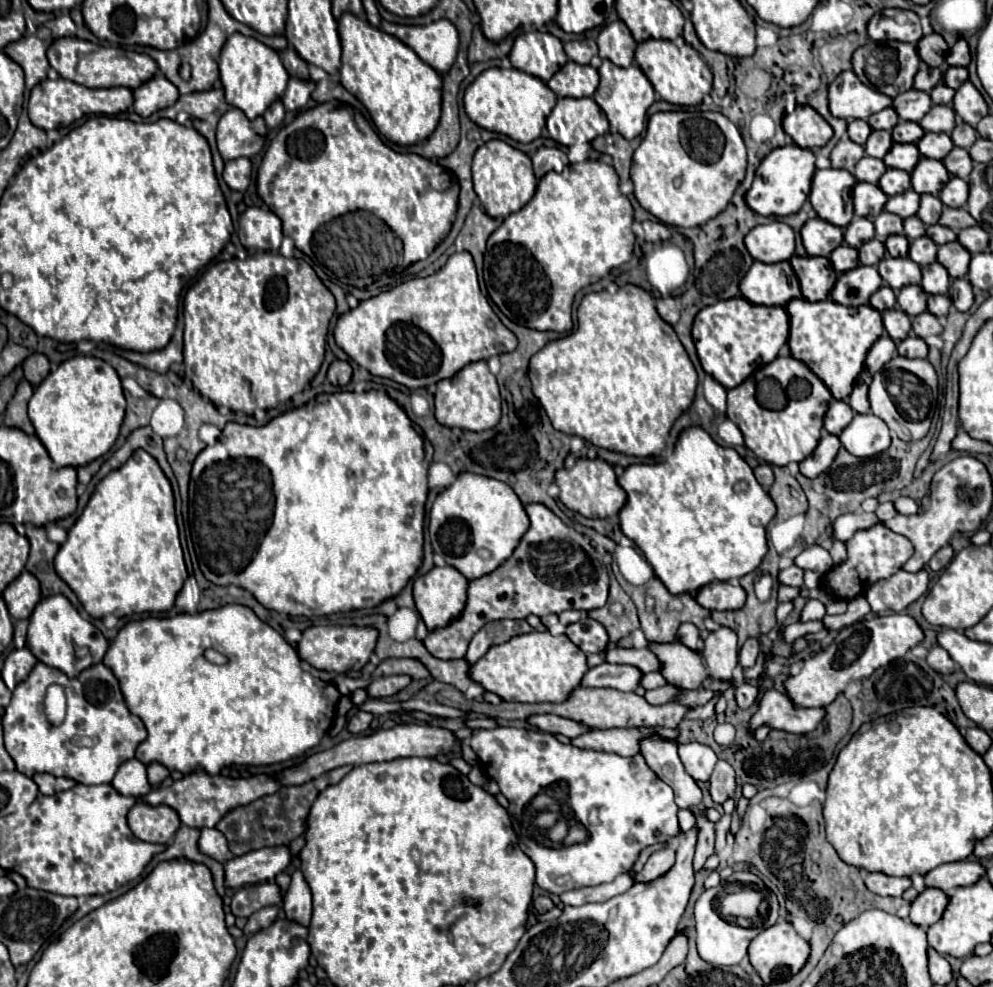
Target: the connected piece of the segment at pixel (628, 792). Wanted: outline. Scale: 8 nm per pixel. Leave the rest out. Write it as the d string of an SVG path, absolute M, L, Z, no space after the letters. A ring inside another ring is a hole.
M515 727L473 729L471 749L477 753L487 775L499 785L501 793L509 799L509 803L517 803L517 807L507 809L513 821L513 831L519 839L521 851L535 865L537 885L549 893L561 895L569 889L613 881L617 875L631 871L631 865L639 857L641 849L655 843L665 843L671 837L679 835L677 805L673 801L673 791L667 783L661 783L661 779L657 779L653 771L649 771L641 755L625 759L613 753L587 751L575 745L559 743L551 733ZM593 807L599 809L597 825L589 823L589 811ZM551 811L557 813L557 821L553 821L553 825L545 825L545 813ZM563 817L567 821L567 833L561 841L555 843L551 841L547 829L553 829L557 823L561 823Z

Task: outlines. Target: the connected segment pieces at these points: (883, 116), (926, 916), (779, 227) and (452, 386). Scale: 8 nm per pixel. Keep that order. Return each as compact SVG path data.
M887 107L887 109L883 109L883 111L869 117L871 129L887 129L887 131L891 131L897 125L897 121L899 121L899 117L897 117L893 107Z
M927 887L911 903L911 915L909 917L919 927L927 929L927 927L931 927L933 923L937 923L941 919L947 903L949 903L949 897L945 895L945 891L935 889L935 887Z
M773 221L753 227L745 237L745 245L753 259L761 263L779 263L791 259L795 251L795 233L787 223Z
M485 361L469 363L451 379L437 383L435 419L445 427L459 427L465 431L485 431L493 429L499 423L501 419L499 385Z

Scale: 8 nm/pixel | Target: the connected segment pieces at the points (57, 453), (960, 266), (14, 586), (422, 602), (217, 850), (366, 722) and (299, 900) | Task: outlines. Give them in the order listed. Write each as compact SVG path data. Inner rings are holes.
M73 357L35 389L29 401L29 419L35 435L45 445L55 469L85 467L103 457L119 437L125 415L121 379L109 363L95 357Z
M953 241L953 243L945 243L939 247L937 261L949 271L951 279L959 279L959 277L965 277L969 269L971 253L959 241Z
M23 571L5 591L3 601L7 603L9 615L13 619L29 619L35 605L41 601L41 589L37 579L29 575L29 571Z
M433 567L427 575L415 579L413 583L415 605L429 631L449 625L453 619L457 619L463 613L467 603L467 585L469 581L455 567Z
M201 829L201 837L197 845L199 845L199 851L211 859L225 862L233 858L228 843L225 843L225 837L217 835L217 831L213 829Z
M357 711L357 713L351 717L351 721L349 721L349 731L355 733L355 735L357 735L357 733L363 733L363 731L369 729L371 721L373 721L373 715L371 715L371 713Z
M293 871L291 885L285 891L283 911L287 919L297 919L297 923L309 925L311 921L311 891L301 871Z

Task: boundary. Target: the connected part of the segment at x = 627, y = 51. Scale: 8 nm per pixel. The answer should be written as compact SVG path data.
M613 21L601 29L597 37L599 57L609 59L617 67L629 67L633 63L635 39L631 37L629 27L623 21Z

